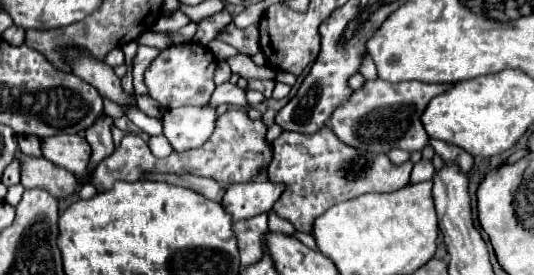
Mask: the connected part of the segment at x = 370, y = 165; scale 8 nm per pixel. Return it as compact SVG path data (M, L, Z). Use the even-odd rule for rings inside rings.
M322 127L314 135L282 131L280 137L272 141L272 153L274 157L268 167L268 179L284 185L280 199L274 203L274 211L304 233L310 233L314 219L326 213L332 205L364 193L398 191L410 181L412 173L410 161L396 167L382 153L376 155L348 147L332 133L330 127Z

